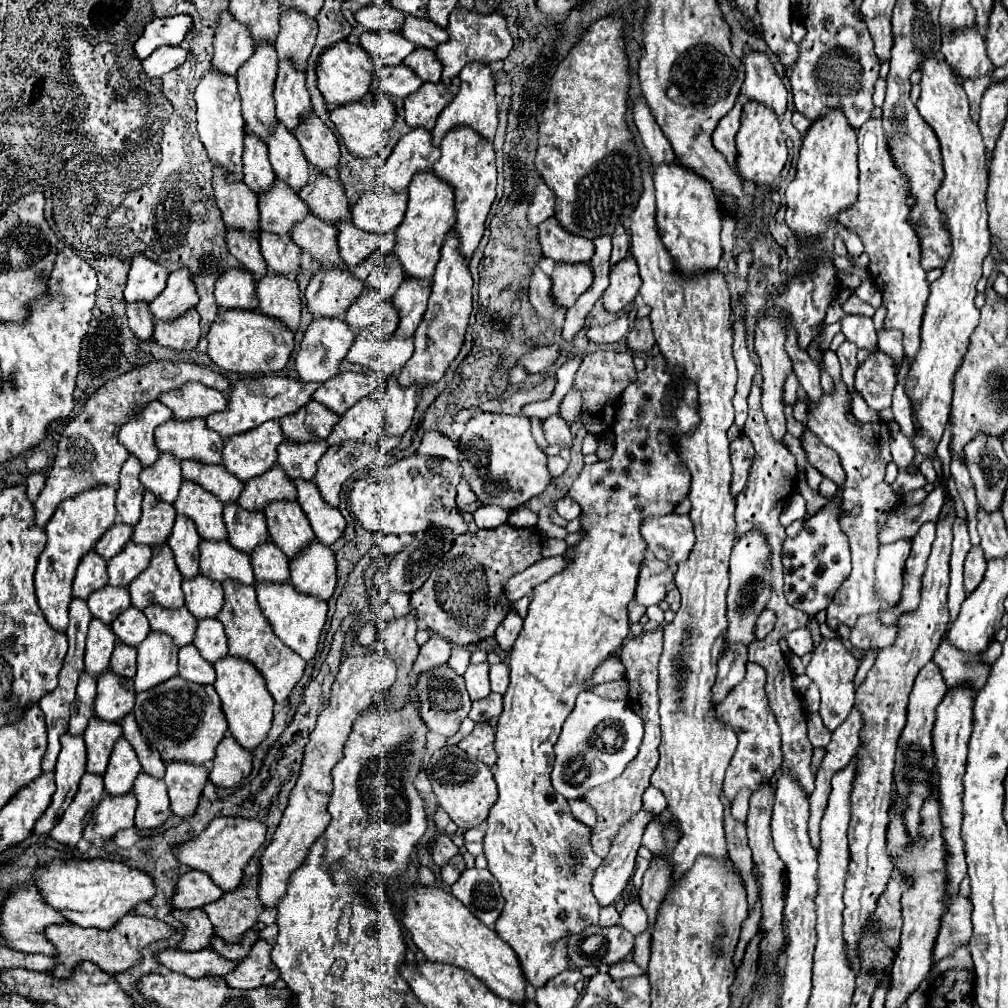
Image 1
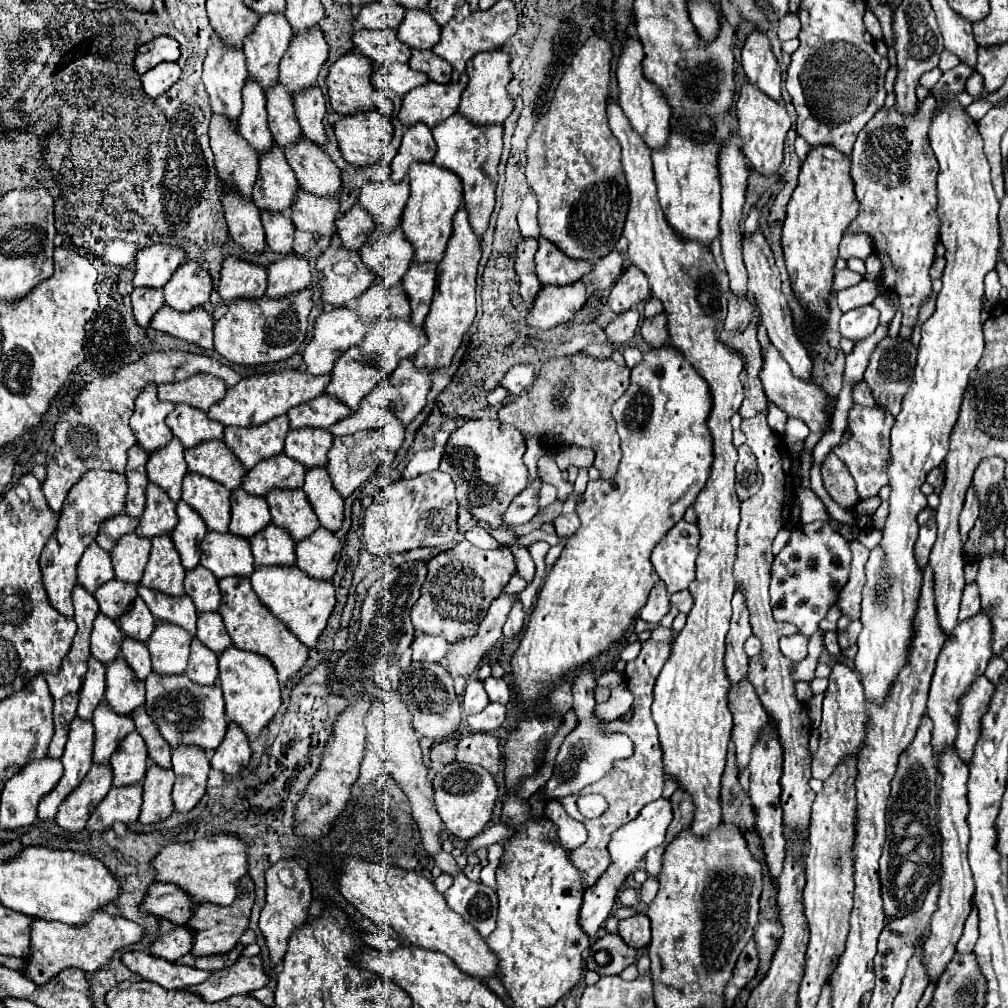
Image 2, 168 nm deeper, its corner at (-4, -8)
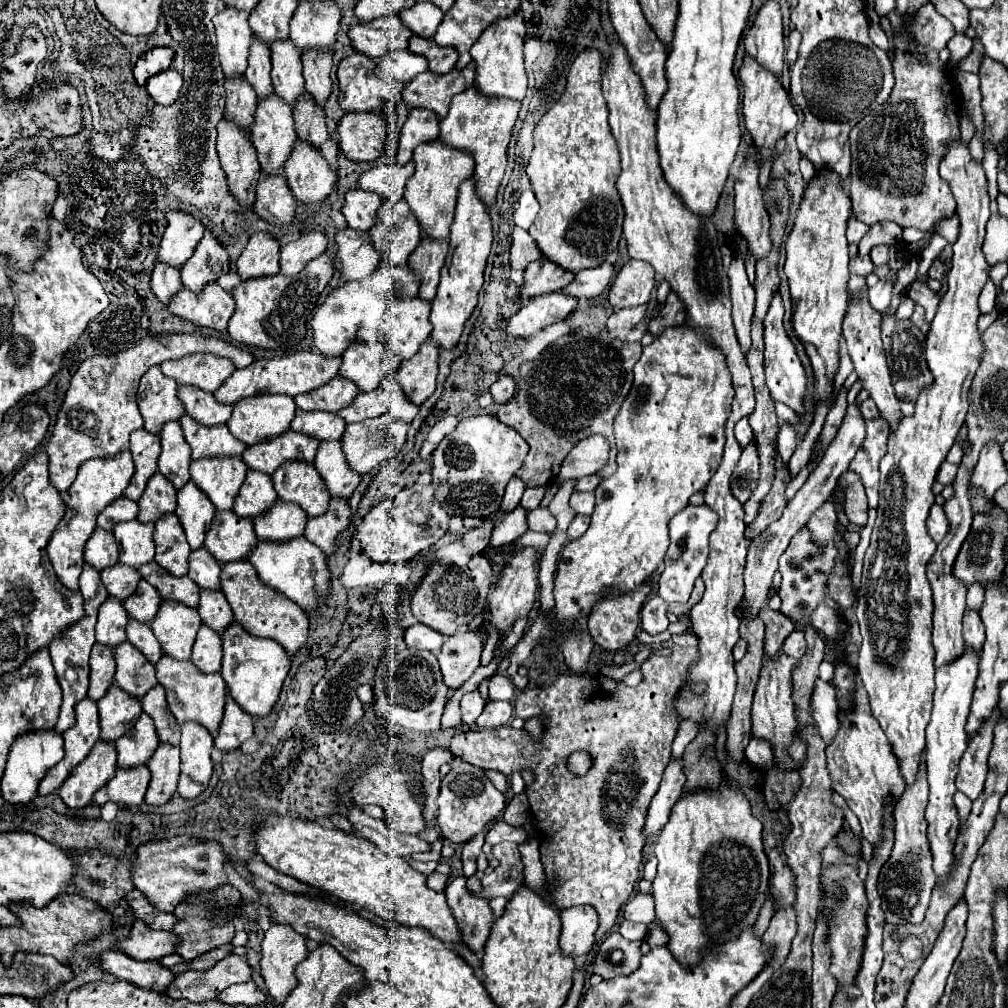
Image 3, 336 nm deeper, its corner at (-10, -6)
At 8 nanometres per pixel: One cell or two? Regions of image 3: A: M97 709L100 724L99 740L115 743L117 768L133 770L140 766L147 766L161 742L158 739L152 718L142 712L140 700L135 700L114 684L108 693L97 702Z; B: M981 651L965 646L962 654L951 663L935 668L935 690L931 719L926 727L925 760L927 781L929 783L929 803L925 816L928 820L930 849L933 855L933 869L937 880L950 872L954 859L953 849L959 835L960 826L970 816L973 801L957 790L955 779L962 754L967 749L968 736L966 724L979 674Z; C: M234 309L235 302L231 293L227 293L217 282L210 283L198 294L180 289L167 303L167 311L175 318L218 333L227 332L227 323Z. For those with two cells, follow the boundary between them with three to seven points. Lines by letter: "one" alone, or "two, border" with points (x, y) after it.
A: two, border (143, 712), (134, 724), (114, 742)
B: two, border (957, 790), (952, 799), (961, 824)
C: one

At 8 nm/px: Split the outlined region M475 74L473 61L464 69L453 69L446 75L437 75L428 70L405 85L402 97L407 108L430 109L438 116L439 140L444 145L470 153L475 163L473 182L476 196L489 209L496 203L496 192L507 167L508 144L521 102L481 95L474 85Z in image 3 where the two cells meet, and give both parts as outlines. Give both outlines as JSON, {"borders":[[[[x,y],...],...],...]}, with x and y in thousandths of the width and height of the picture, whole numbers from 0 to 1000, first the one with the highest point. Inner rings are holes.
{"borders":[[[[466,61],[460,68],[449,68],[442,74],[434,74],[430,70],[422,70],[409,78],[408,82],[402,84],[399,90],[400,102],[406,108],[427,108],[435,115],[435,119],[442,116],[446,108],[446,102],[451,94],[466,89],[470,85],[472,67],[469,61]]],[[[473,87],[451,94],[442,116],[436,118],[436,139],[440,144],[462,150],[470,158],[469,181],[471,191],[483,207],[492,201],[492,190],[503,166],[503,149],[509,126],[515,113],[516,100],[504,97],[490,97],[477,94]]]]}

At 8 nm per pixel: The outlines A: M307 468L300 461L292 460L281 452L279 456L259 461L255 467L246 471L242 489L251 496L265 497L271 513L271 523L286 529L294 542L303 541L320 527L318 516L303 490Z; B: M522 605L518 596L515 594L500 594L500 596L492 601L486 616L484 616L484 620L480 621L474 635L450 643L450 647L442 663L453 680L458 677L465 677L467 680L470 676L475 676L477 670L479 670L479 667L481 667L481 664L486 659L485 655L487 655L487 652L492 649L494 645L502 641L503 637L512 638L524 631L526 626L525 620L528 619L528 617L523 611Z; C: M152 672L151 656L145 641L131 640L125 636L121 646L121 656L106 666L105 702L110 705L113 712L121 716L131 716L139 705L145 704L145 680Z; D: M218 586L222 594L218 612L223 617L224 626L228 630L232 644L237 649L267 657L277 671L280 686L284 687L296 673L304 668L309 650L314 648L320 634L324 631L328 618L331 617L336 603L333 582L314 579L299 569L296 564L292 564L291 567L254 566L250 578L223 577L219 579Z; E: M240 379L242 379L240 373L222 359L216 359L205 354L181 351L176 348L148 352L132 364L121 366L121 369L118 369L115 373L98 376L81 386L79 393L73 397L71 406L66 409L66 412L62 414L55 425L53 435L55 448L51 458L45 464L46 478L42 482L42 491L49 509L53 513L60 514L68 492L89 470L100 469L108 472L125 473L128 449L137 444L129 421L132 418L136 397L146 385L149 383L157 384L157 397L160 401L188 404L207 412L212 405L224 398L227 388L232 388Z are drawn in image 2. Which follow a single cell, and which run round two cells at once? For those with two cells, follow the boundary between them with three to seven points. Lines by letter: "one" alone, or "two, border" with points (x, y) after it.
A: two, border (302, 488), (275, 487), (266, 496)
B: two, border (518, 600), (509, 609), (502, 625), (502, 634), (504, 636)
C: two, border (121, 655), (132, 669), (132, 672), (144, 680)
D: two, border (249, 578), (251, 588), (258, 599), (309, 649)
E: two, border (157, 384), (182, 380), (190, 375), (203, 372), (217, 376), (227, 387)

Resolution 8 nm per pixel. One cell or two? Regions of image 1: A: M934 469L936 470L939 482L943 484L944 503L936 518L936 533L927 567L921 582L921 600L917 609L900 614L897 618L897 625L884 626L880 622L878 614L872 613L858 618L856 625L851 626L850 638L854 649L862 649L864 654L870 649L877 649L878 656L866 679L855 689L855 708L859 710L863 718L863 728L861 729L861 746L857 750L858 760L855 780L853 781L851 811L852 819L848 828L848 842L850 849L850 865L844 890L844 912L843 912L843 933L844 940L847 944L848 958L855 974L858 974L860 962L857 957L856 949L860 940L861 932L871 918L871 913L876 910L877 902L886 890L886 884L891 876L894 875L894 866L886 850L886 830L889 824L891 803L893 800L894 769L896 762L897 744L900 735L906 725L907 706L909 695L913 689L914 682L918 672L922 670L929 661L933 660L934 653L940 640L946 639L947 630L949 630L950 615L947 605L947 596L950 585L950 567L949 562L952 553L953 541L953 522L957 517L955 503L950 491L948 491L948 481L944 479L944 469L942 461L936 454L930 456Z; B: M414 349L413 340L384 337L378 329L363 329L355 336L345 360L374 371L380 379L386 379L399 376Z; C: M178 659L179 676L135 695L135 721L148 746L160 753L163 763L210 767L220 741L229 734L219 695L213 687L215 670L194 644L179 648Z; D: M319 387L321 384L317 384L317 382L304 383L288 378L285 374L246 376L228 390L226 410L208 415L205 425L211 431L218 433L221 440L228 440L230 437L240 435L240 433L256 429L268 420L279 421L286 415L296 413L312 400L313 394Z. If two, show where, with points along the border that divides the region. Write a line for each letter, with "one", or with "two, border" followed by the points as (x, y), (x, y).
A: two, border (897, 625), (896, 638), (892, 644), (878, 650)
B: one
C: two, border (178, 676), (199, 684), (212, 685)
D: one

